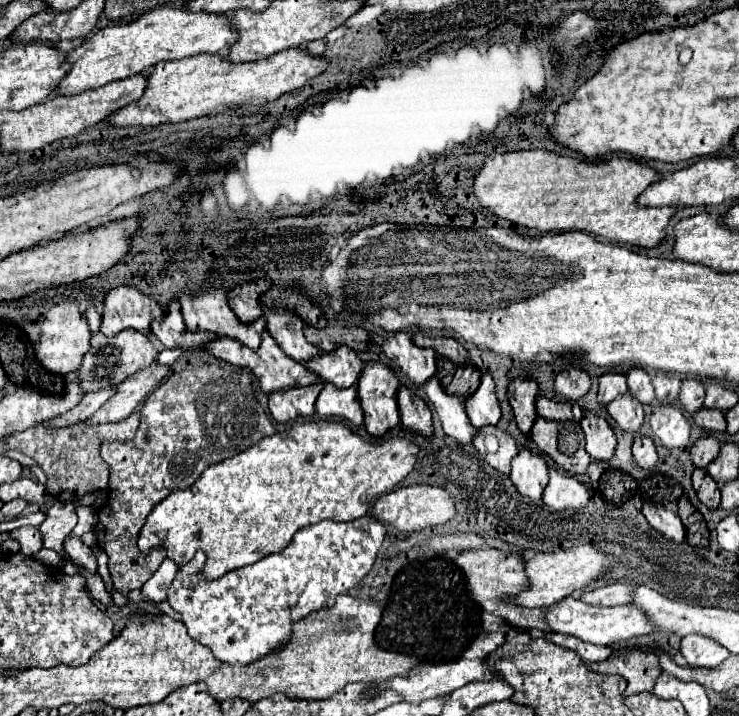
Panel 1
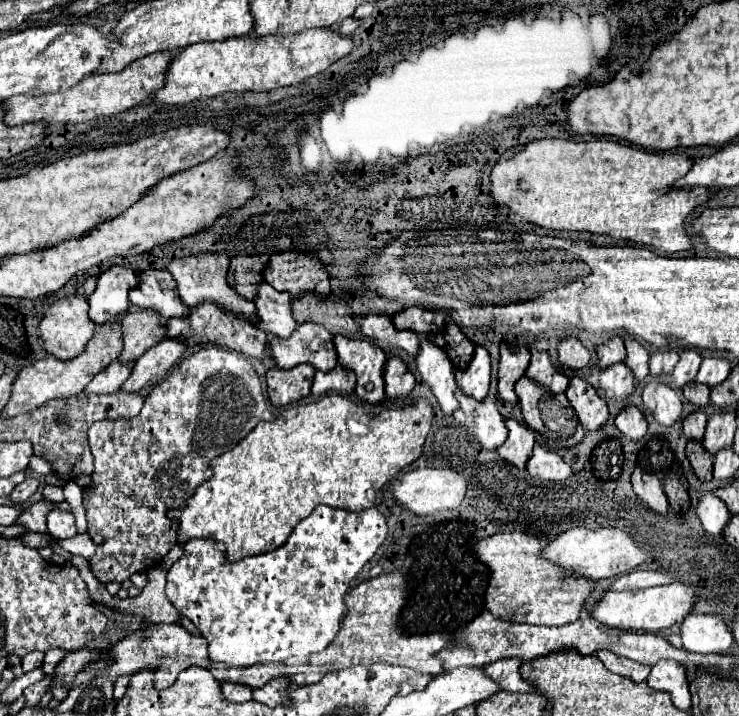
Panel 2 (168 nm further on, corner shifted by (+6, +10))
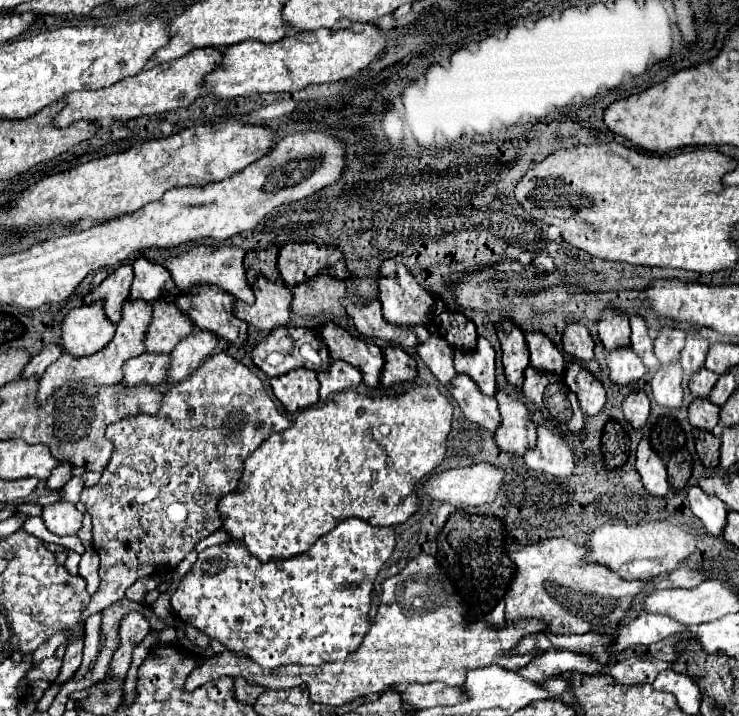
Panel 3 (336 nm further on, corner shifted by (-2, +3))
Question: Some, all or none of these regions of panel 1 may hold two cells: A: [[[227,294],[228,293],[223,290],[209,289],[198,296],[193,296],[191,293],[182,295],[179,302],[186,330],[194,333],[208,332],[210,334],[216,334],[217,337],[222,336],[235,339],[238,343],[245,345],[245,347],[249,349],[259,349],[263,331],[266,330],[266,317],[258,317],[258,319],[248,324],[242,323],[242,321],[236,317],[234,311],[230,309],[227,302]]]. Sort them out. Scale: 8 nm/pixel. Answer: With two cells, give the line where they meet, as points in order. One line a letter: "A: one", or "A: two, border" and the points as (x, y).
A: one

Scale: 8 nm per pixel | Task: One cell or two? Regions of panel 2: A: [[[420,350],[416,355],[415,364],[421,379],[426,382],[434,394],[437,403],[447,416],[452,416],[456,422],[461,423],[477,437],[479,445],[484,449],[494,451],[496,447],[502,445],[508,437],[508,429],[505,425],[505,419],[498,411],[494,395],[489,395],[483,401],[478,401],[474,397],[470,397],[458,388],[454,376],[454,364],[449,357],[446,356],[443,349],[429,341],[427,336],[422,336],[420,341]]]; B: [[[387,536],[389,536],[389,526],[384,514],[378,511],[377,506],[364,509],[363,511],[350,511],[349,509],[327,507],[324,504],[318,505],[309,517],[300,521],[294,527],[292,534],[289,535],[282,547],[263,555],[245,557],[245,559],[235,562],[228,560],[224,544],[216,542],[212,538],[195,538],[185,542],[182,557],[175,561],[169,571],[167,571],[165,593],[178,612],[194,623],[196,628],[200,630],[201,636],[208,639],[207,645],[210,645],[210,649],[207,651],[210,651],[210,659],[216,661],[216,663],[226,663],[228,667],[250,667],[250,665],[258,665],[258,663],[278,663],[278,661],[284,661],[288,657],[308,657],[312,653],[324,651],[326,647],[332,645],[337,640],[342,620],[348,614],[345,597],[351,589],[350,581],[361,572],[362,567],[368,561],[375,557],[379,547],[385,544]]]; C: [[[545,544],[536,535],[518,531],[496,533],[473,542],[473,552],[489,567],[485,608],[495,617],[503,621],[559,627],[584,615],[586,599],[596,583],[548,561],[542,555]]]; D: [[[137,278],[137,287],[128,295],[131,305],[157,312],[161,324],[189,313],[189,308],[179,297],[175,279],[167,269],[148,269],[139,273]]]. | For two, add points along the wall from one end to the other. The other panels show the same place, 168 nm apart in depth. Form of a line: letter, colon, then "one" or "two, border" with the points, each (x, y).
A: two, border (457, 387), (454, 395), (458, 406), (451, 413), (452, 415)
B: one
C: one
D: one

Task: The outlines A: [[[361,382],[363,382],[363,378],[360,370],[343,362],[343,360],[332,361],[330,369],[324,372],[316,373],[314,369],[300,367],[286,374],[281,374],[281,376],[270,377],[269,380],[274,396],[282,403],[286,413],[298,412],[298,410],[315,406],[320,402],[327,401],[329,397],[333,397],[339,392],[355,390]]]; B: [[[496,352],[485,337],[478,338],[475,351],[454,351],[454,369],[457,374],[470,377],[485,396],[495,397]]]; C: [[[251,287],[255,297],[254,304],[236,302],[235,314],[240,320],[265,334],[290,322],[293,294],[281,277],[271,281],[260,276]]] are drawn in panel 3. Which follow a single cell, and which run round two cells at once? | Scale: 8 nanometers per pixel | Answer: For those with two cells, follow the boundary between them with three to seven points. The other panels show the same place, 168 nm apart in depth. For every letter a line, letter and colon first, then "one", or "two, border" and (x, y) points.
A: two, border (317, 373), (318, 399), (320, 401)
B: one
C: one

